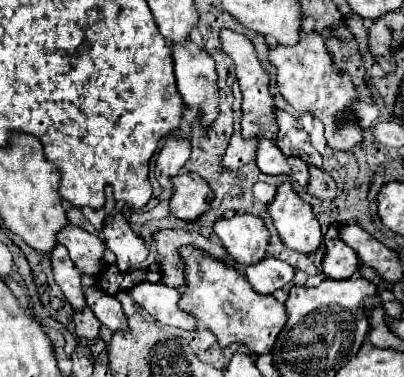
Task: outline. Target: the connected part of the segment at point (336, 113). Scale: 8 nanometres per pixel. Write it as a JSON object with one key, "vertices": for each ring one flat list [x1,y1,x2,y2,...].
{"vertices":[[300,31,300,41,296,45,272,45,268,47,268,61,276,67,276,83,282,97,298,111,312,113,324,123,326,141,332,149,352,149,362,141,362,129,358,127,352,113,348,113,348,105,356,101,354,85,348,75,336,71,332,67,332,59,326,51,324,39,312,31]]}

